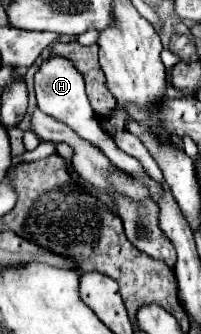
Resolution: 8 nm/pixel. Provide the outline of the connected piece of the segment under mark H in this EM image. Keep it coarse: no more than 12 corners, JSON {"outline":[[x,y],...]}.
{"outline":[[52,55],[34,75],[38,107],[104,149],[160,201],[160,187],[100,129],[70,59]]}

